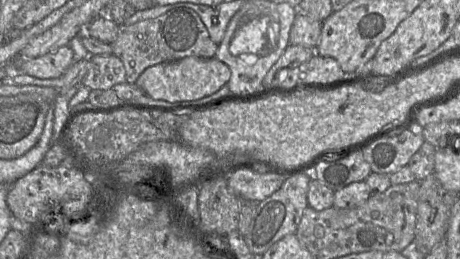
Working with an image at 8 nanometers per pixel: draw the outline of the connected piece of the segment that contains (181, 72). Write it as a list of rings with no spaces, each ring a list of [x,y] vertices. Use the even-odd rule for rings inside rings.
[[[189,56],[148,67],[141,73],[135,84],[154,100],[176,103],[198,100],[211,95],[226,85],[230,78],[230,68],[216,57]]]

